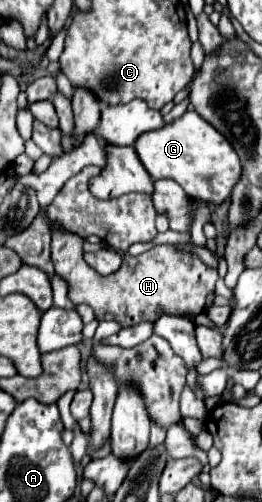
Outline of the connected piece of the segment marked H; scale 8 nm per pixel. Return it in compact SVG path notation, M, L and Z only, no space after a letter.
M59 226L53 228L53 242L51 242L51 258L55 264L55 272L67 282L67 296L75 304L87 304L93 308L97 320L115 320L121 328L137 326L141 322L155 322L163 314L175 316L199 316L203 312L205 296L215 288L217 270L203 264L203 260L187 250L177 250L175 246L153 246L145 254L139 256L123 256L123 268L111 276L99 276L85 260L83 260L83 238L67 232Z

